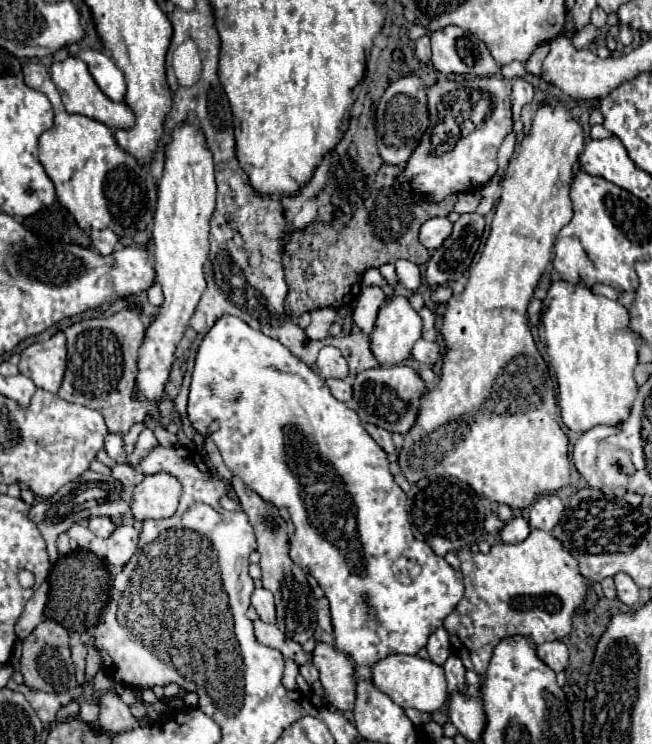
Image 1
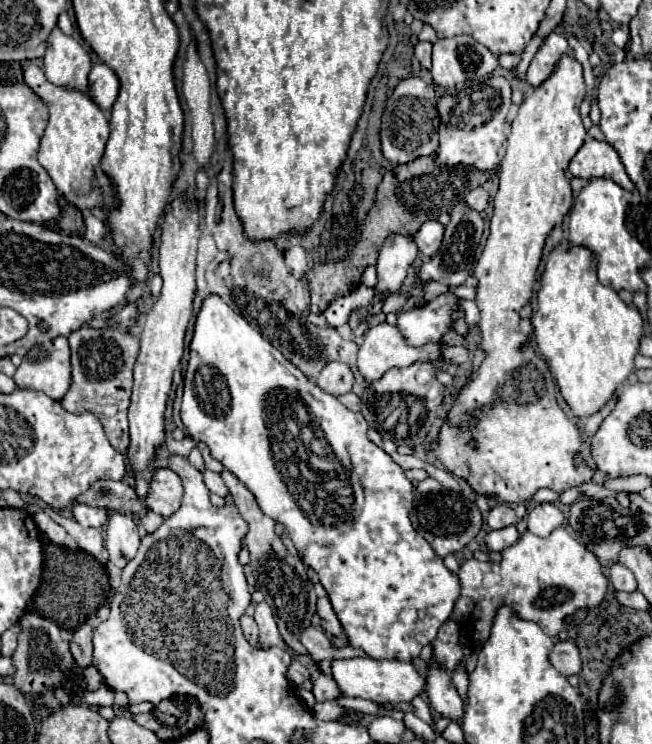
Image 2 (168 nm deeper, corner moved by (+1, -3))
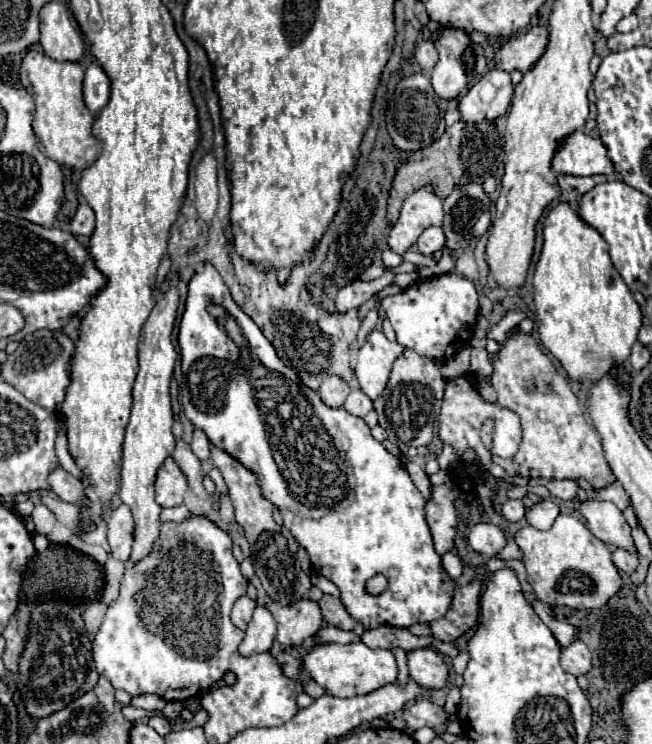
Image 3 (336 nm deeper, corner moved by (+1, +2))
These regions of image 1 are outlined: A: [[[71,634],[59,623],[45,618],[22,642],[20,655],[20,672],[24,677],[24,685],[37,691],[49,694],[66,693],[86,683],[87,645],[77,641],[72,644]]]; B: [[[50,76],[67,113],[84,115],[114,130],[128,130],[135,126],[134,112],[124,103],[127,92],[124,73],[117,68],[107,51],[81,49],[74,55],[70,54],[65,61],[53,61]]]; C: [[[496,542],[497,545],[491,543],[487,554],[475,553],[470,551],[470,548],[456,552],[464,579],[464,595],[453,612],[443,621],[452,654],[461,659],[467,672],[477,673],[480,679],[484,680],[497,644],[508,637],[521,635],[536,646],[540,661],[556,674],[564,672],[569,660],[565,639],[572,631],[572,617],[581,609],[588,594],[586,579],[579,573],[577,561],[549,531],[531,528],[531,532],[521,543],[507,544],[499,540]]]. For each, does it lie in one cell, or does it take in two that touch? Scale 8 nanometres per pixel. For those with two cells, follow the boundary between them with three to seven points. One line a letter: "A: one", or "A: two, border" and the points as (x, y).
A: two, border (71, 643), (69, 652), (74, 668), (75, 682), (78, 685)
B: two, border (72, 55), (84, 62), (94, 82), (107, 96), (112, 100), (123, 102)
C: two, border (564, 641), (561, 639), (548, 640), (535, 645)

